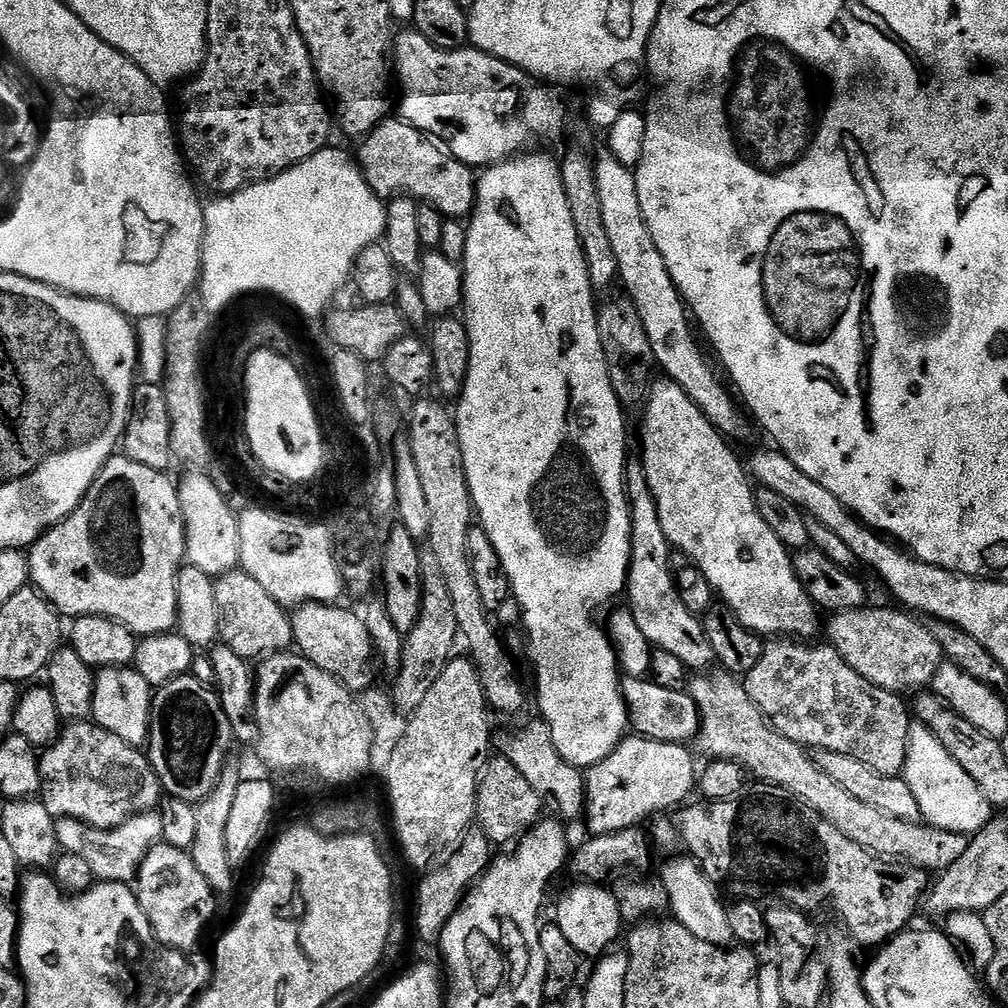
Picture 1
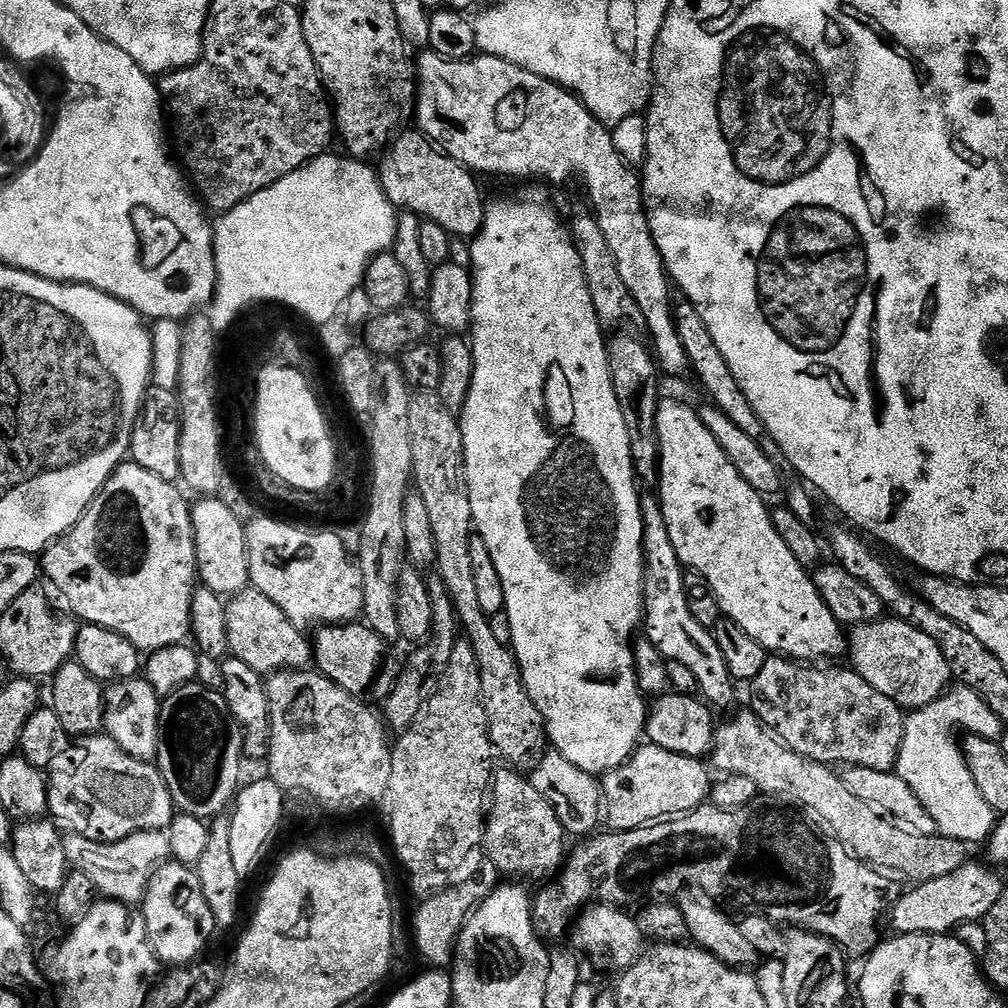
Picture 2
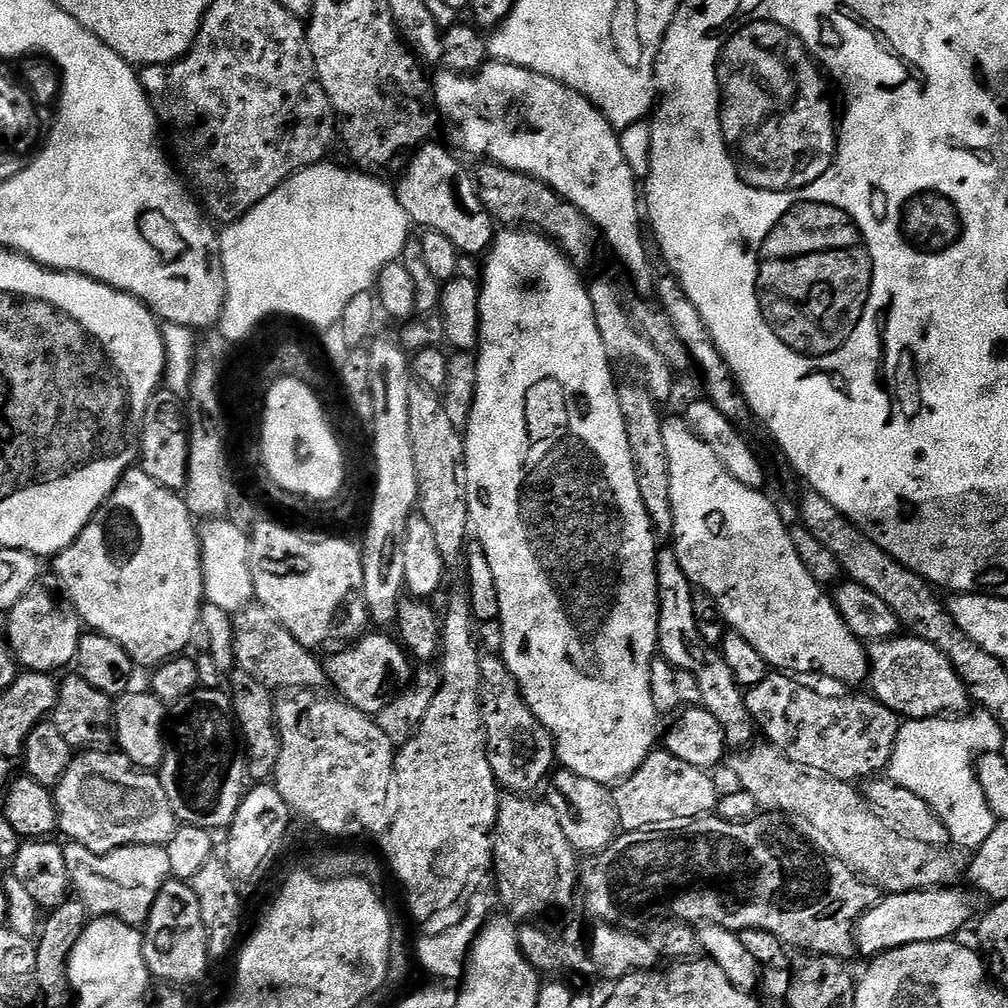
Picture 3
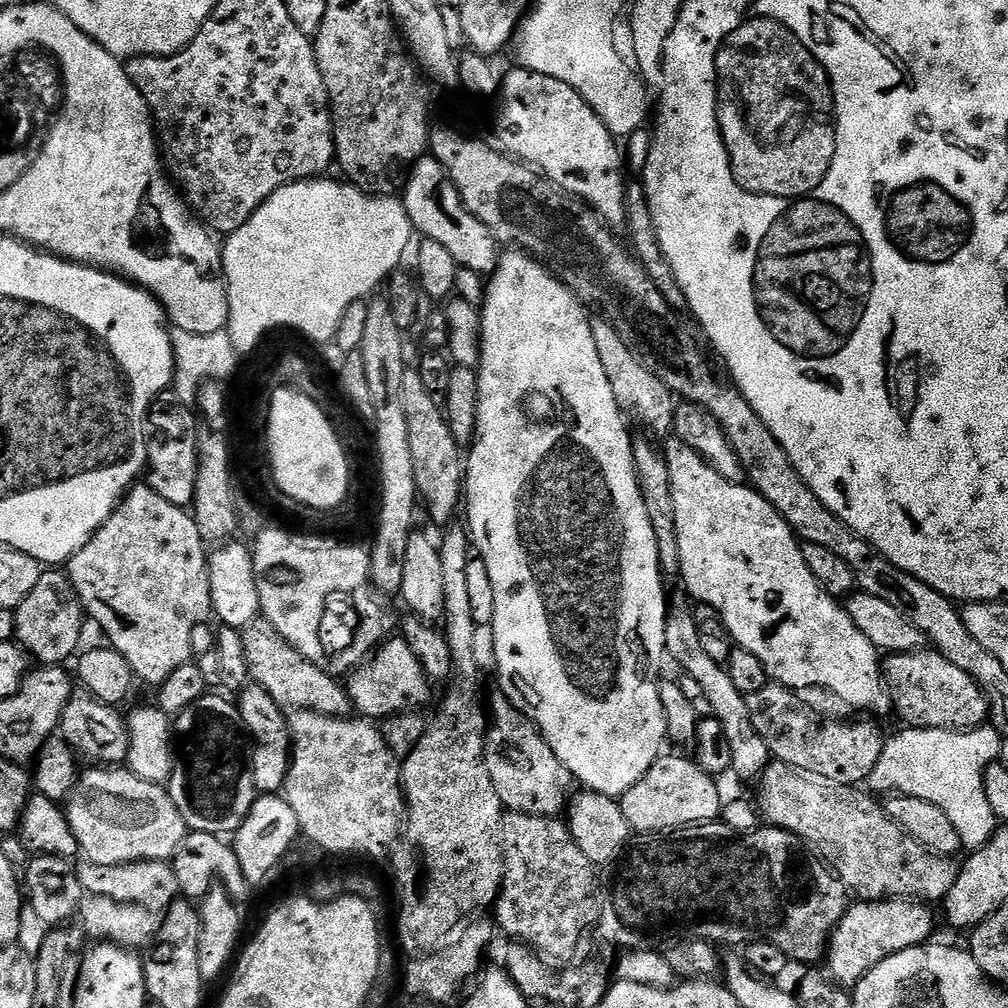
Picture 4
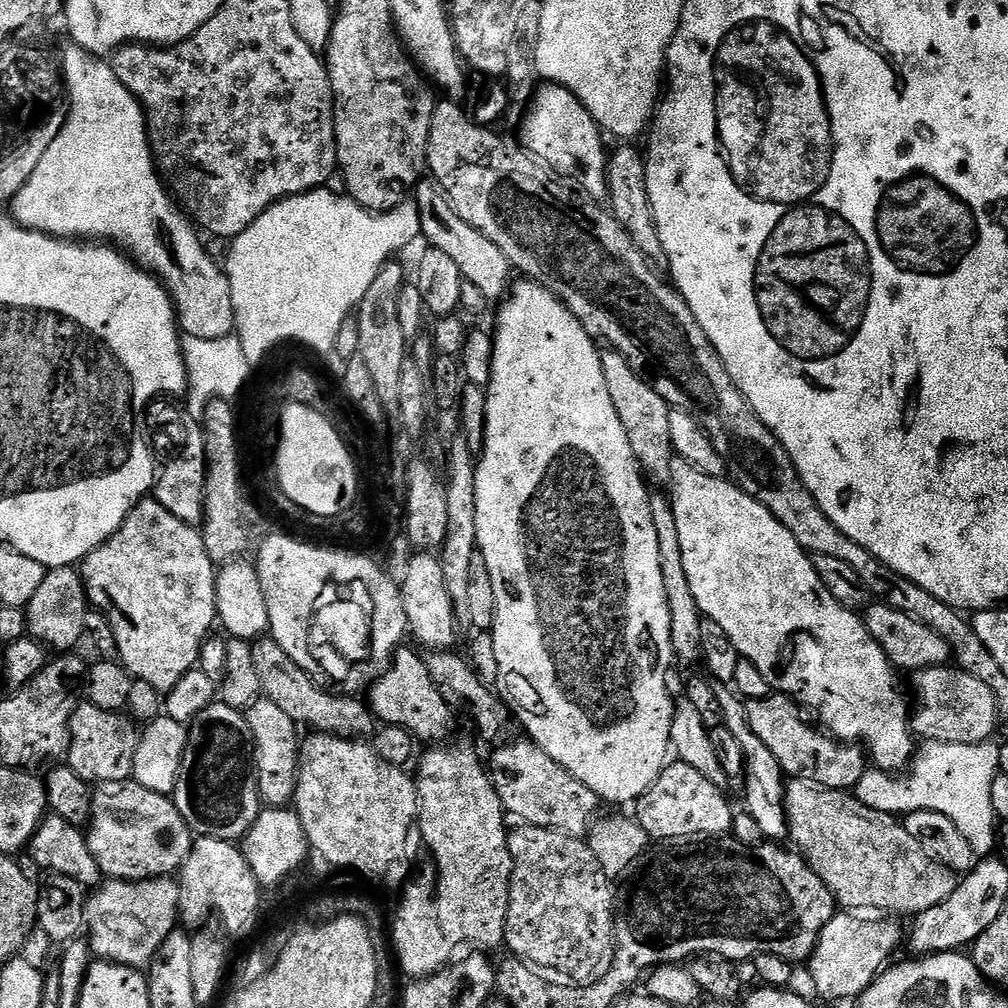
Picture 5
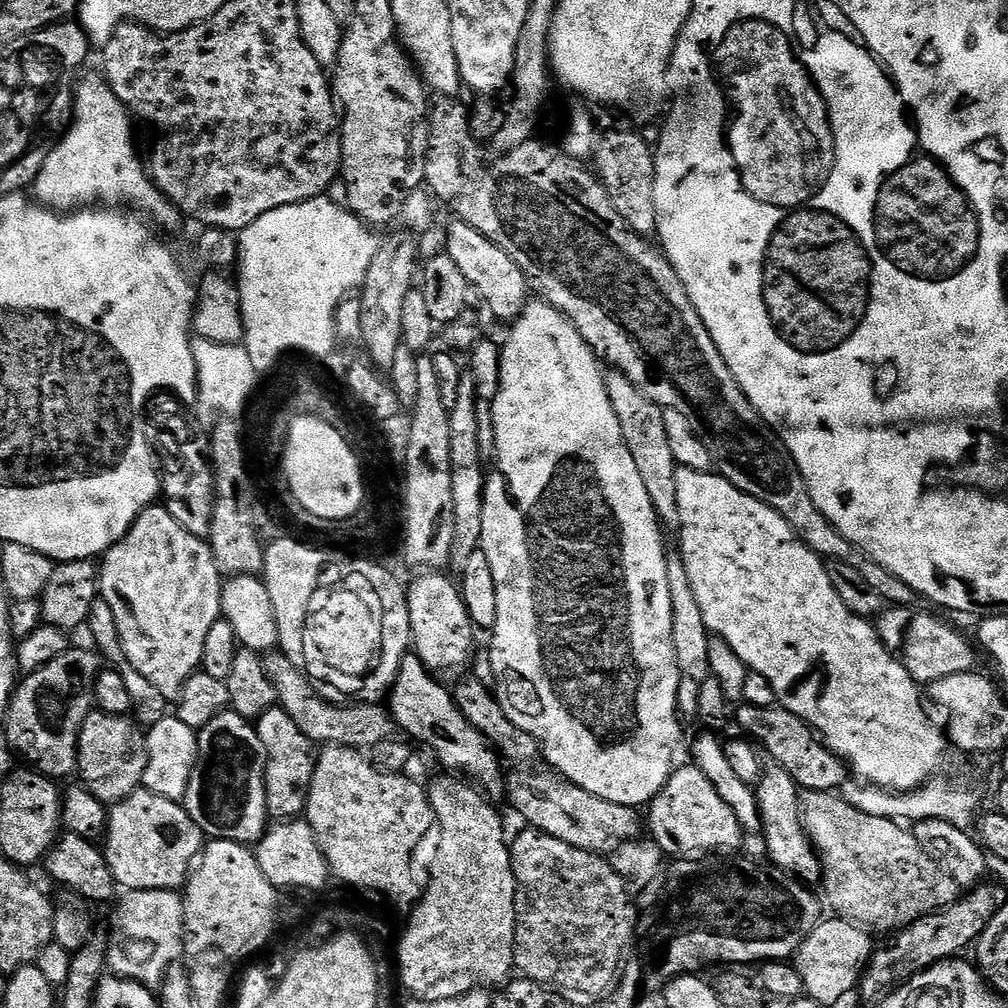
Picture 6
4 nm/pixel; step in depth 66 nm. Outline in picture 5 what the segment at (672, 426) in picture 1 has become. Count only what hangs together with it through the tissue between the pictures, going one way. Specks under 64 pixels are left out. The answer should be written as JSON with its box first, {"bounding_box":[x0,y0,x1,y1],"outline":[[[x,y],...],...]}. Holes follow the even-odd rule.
{"bounding_box":[670,459,914,769],"outline":[[[673,459],[670,487],[672,487],[670,499],[674,518],[678,522],[678,542],[682,542],[682,562],[686,566],[686,578],[690,581],[690,591],[694,593],[694,602],[698,602],[700,607],[701,617],[718,622],[718,626],[722,626],[722,630],[726,630],[730,642],[734,642],[741,657],[754,662],[754,666],[758,666],[758,670],[762,670],[762,674],[766,674],[766,682],[770,682],[772,689],[777,693],[791,696],[797,704],[805,709],[813,708],[820,715],[821,721],[819,720],[819,723],[837,740],[855,742],[863,746],[871,763],[877,769],[907,769],[914,756],[914,744],[912,748],[914,736],[910,731],[910,708],[908,712],[908,704],[904,701],[899,686],[896,685],[895,674],[897,675],[897,673],[894,671],[894,666],[888,661],[888,656],[884,653],[880,643],[868,633],[868,627],[864,624],[863,619],[850,609],[843,608],[832,597],[830,590],[826,590],[826,586],[822,586],[822,578],[818,578],[818,570],[813,557],[804,551],[804,547],[797,542],[794,534],[790,534],[790,530],[786,530],[786,526],[782,526],[782,522],[778,522],[778,518],[774,518],[774,514],[770,510],[766,510],[766,506],[762,506],[760,500],[743,492],[731,479],[706,474],[694,467],[693,464],[687,464],[685,460]]]}

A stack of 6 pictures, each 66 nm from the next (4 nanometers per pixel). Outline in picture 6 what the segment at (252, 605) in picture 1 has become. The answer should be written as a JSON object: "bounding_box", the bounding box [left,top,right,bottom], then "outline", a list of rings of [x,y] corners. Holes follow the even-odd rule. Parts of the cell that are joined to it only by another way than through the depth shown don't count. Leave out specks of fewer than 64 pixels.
{"bounding_box":[264,650,394,750],"outline":[[[279,650],[267,653],[264,656],[264,665],[266,666],[266,678],[274,682],[279,707],[284,708],[286,714],[290,714],[290,718],[294,718],[298,730],[302,730],[302,734],[306,734],[306,738],[310,738],[313,745],[337,744],[347,748],[370,750],[378,742],[393,739],[394,725],[387,707],[379,703],[356,702],[351,705],[353,708],[339,708],[338,705],[323,700],[316,693],[317,685]]]}

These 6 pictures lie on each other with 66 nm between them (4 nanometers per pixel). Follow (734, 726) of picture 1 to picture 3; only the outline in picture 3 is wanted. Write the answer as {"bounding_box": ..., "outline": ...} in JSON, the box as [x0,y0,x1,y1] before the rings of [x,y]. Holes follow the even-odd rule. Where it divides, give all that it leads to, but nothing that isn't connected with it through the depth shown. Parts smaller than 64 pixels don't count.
{"bounding_box":[731,743,970,894],"outline":[[[763,743],[737,751],[736,757],[731,757],[732,772],[740,783],[737,785],[754,797],[757,809],[768,814],[797,816],[802,823],[809,824],[816,835],[815,843],[825,844],[835,859],[841,860],[869,884],[875,884],[877,889],[888,894],[925,892],[928,888],[951,888],[967,877],[970,863],[967,851],[955,846],[930,846],[910,838],[883,820],[868,805],[863,791],[855,783],[810,770],[786,758],[775,743]]]}

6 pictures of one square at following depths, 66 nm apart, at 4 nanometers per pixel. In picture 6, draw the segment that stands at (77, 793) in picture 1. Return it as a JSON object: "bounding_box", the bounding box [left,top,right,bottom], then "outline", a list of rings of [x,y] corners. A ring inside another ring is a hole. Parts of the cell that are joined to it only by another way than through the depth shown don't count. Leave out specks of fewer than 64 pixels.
{"bounding_box":[102,790,206,890],"outline":[[[147,790],[131,792],[124,800],[111,805],[108,813],[108,831],[102,841],[102,851],[110,866],[110,874],[121,889],[138,890],[180,890],[188,883],[189,875],[201,855],[206,843],[204,831],[190,818],[183,803],[162,798]]]}

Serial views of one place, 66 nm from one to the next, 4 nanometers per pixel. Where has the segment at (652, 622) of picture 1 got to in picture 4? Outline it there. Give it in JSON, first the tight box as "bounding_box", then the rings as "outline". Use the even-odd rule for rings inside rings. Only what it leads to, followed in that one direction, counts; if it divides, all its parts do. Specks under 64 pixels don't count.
{"bounding_box":[666,599,770,781],"outline":[[[673,599],[670,604],[666,628],[667,655],[671,659],[673,656],[684,667],[683,671],[701,683],[702,690],[706,690],[706,698],[710,698],[712,707],[711,715],[718,722],[722,722],[722,730],[726,730],[726,738],[730,741],[732,772],[740,775],[744,780],[759,781],[770,763],[769,741],[761,729],[760,732],[756,729],[759,727],[757,721],[750,718],[748,701],[740,693],[738,686],[734,686],[734,682],[730,682],[727,667],[714,662],[714,658],[710,658],[710,654],[706,654],[706,650],[702,650],[702,642],[698,639],[696,617],[689,601],[684,600]]]}

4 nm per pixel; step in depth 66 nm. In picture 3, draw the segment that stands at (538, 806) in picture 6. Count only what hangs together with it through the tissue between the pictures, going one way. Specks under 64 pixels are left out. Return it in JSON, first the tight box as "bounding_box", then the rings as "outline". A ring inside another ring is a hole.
{"bounding_box":[480,654,557,794],"outline":[[[484,654],[480,658],[482,682],[480,683],[480,713],[484,719],[484,729],[488,739],[488,757],[490,770],[494,770],[496,782],[501,789],[512,794],[532,794],[540,783],[549,779],[550,773],[557,767],[556,742],[551,734],[542,726],[542,722],[532,713],[530,706],[524,700],[514,674],[506,666],[506,662],[499,655]]]}

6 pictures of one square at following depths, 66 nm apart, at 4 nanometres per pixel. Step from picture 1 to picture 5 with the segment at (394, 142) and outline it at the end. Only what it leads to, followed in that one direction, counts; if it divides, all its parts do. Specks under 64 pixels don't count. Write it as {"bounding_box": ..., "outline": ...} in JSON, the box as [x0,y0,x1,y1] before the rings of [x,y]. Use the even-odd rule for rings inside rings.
{"bounding_box":[414,180,514,302],"outline":[[[421,180],[414,189],[414,203],[420,211],[420,231],[423,239],[428,239],[427,243],[431,247],[443,250],[456,263],[458,270],[462,270],[464,279],[474,282],[474,286],[478,286],[478,290],[482,290],[482,294],[486,294],[490,302],[503,301],[514,276],[514,269],[508,263],[506,254],[502,254],[502,250],[498,250],[498,246],[494,246],[494,242],[486,238],[486,234],[474,230],[470,222],[466,222],[456,213],[437,180]]]}

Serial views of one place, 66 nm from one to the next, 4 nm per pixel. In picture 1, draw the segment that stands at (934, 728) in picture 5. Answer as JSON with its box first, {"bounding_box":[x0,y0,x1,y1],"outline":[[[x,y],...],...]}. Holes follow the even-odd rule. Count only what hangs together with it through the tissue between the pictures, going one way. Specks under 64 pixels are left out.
{"bounding_box":[826,607,942,694],"outline":[[[872,607],[835,613],[829,619],[832,621],[829,624],[827,621],[826,624],[827,643],[838,650],[846,666],[858,670],[858,674],[862,674],[866,682],[874,682],[874,686],[882,690],[897,694],[915,694],[927,689],[942,663],[940,647],[934,634],[930,634],[928,624],[895,607]]]}

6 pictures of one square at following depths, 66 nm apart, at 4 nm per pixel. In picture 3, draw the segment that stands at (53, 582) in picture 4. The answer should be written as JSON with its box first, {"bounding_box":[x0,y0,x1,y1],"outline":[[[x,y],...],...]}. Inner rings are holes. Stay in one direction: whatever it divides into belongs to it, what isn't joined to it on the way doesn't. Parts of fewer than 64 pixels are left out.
{"bounding_box":[6,586,82,674],"outline":[[[37,586],[26,593],[7,613],[6,643],[21,669],[56,674],[59,668],[75,661],[82,635],[82,621],[75,611],[68,610],[68,613],[64,613],[43,586]]]}

